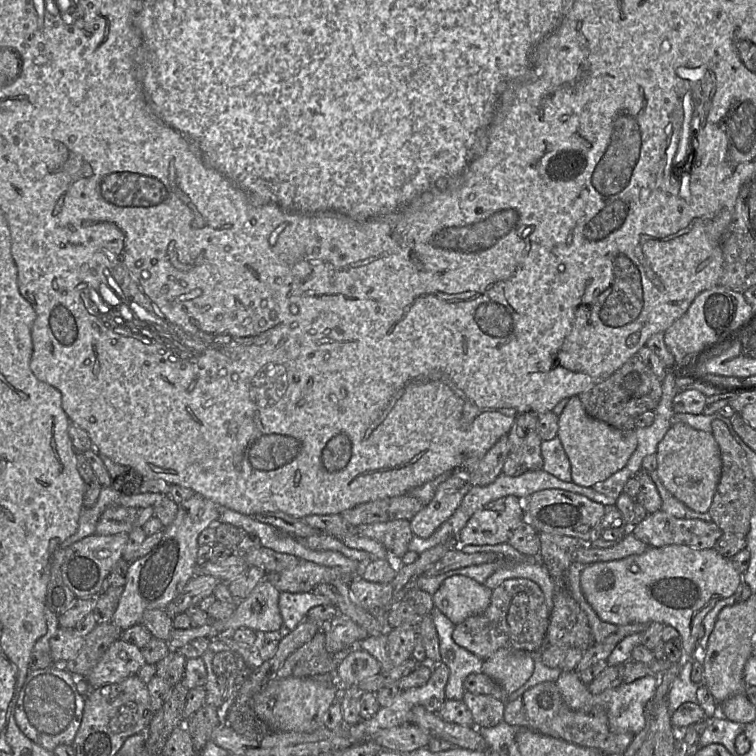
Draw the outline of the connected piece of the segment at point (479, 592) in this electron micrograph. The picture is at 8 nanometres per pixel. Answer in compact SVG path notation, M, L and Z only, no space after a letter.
M467 576L447 578L432 595L434 607L455 626L470 616L484 612L490 604L492 590Z

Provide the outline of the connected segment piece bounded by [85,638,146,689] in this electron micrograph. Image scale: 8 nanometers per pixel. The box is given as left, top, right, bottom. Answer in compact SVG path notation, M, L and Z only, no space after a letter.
M120 638L109 646L85 680L91 689L100 688L136 675L145 664L141 649Z

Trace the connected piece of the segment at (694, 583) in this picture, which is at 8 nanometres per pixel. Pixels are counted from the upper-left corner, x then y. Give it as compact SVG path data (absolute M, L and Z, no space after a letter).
M686 545L648 547L643 553L623 559L596 562L584 567L580 575L582 592L598 617L616 626L659 622L674 627L682 642L684 660L699 657L698 631L706 614L724 598L733 596L742 582L740 574L731 559L720 555L714 548L695 549Z

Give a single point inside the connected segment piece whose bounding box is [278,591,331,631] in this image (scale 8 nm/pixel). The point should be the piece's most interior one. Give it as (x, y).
(293, 607)

